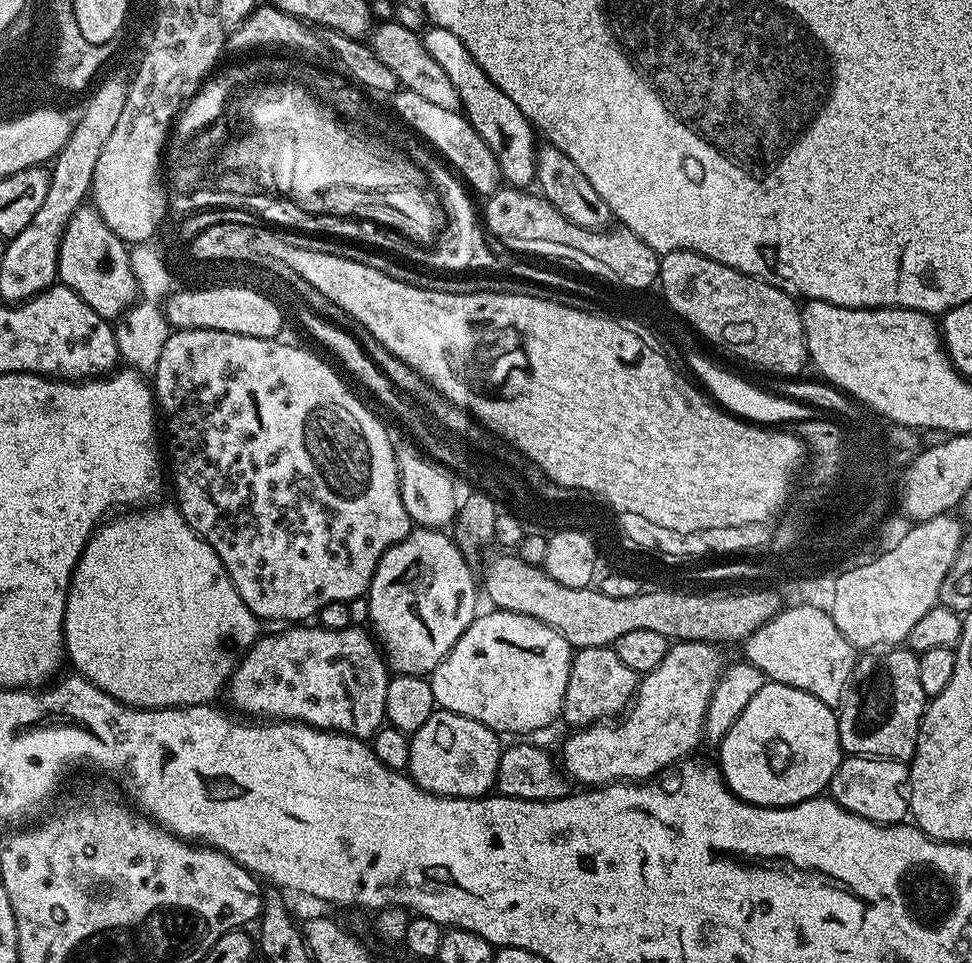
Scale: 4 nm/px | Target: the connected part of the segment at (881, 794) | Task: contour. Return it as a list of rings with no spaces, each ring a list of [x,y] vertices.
[[[848,756],[841,759],[834,778],[828,783],[831,799],[838,802],[850,814],[858,814],[875,824],[899,824],[909,815],[908,774],[910,768],[903,760],[881,760],[874,756]]]

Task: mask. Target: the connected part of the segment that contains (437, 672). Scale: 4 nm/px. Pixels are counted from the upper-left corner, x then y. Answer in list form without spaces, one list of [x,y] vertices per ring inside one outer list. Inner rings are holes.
[[[488,610],[485,616],[477,615],[442,663],[430,673],[434,698],[443,711],[482,722],[497,734],[536,732],[563,713],[573,655],[572,645],[546,622],[517,612]]]

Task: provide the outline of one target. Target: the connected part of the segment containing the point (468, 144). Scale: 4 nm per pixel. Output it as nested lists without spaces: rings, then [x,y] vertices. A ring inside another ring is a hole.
[[[400,90],[391,97],[391,111],[395,113],[405,128],[416,133],[429,148],[435,150],[455,171],[459,179],[468,183],[480,198],[487,198],[501,187],[502,177],[500,167],[486,142],[474,130],[474,126],[466,119],[463,111],[446,110],[446,106],[437,106],[422,98],[422,94],[414,94],[407,90]]]

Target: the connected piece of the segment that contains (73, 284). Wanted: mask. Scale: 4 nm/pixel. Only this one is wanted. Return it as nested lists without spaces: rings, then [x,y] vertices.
[[[81,206],[65,225],[58,250],[57,274],[59,283],[74,290],[90,310],[106,321],[123,316],[136,302],[138,293],[129,245],[106,226],[94,206]]]

